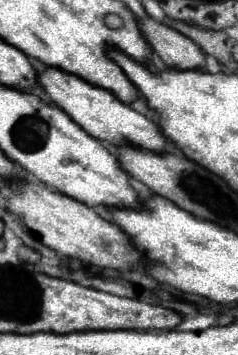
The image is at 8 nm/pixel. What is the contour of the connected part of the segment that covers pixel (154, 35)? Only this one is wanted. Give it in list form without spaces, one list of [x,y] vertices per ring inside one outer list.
[[[149,16],[139,18],[137,24],[139,24],[141,34],[153,48],[153,52],[157,52],[167,66],[179,66],[179,70],[205,68],[203,50],[197,44],[193,44],[193,40],[183,36],[181,32],[161,22],[155,22]]]

